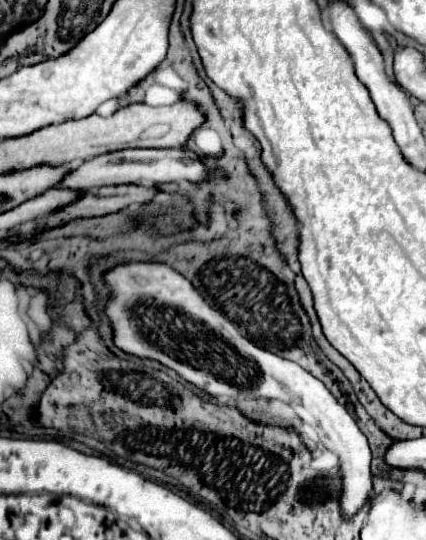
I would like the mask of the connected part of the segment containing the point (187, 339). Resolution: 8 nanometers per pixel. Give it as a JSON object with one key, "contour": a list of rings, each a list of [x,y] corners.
{"contour":[[[125,261],[115,265],[113,269],[107,269],[103,273],[103,281],[109,287],[109,299],[105,303],[105,315],[111,321],[113,329],[113,343],[123,353],[129,353],[139,359],[151,359],[161,363],[163,367],[173,369],[181,379],[191,383],[193,387],[205,391],[211,397],[229,397],[235,401],[243,399],[279,399],[289,403],[297,415],[311,425],[317,431],[317,437],[321,445],[335,453],[339,457],[339,469],[341,469],[341,509],[345,519],[353,519],[355,513],[361,511],[363,505],[369,503],[373,493],[369,463],[371,463],[371,451],[367,445],[365,435],[359,431],[355,419],[347,413],[343,405],[337,403],[337,399],[325,389],[325,385],[315,379],[311,373],[307,373],[297,363],[277,357],[255,343],[251,343],[243,333],[231,323],[221,311],[215,311],[201,295],[195,291],[189,279],[185,279],[179,271],[165,263],[157,261]]]}

